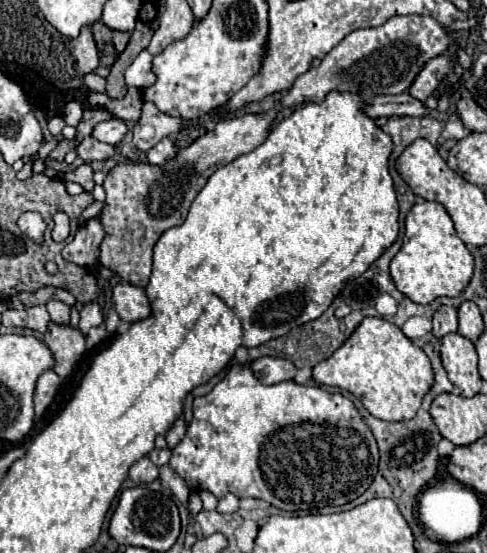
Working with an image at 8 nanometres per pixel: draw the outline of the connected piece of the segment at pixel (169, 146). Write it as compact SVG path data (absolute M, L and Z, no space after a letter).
M171 138L161 140L157 146L153 146L153 148L147 152L147 160L149 160L151 164L157 164L157 166L165 164L167 160L171 160L171 158L175 158L175 156L177 156L177 146L175 146L175 142L173 142Z

